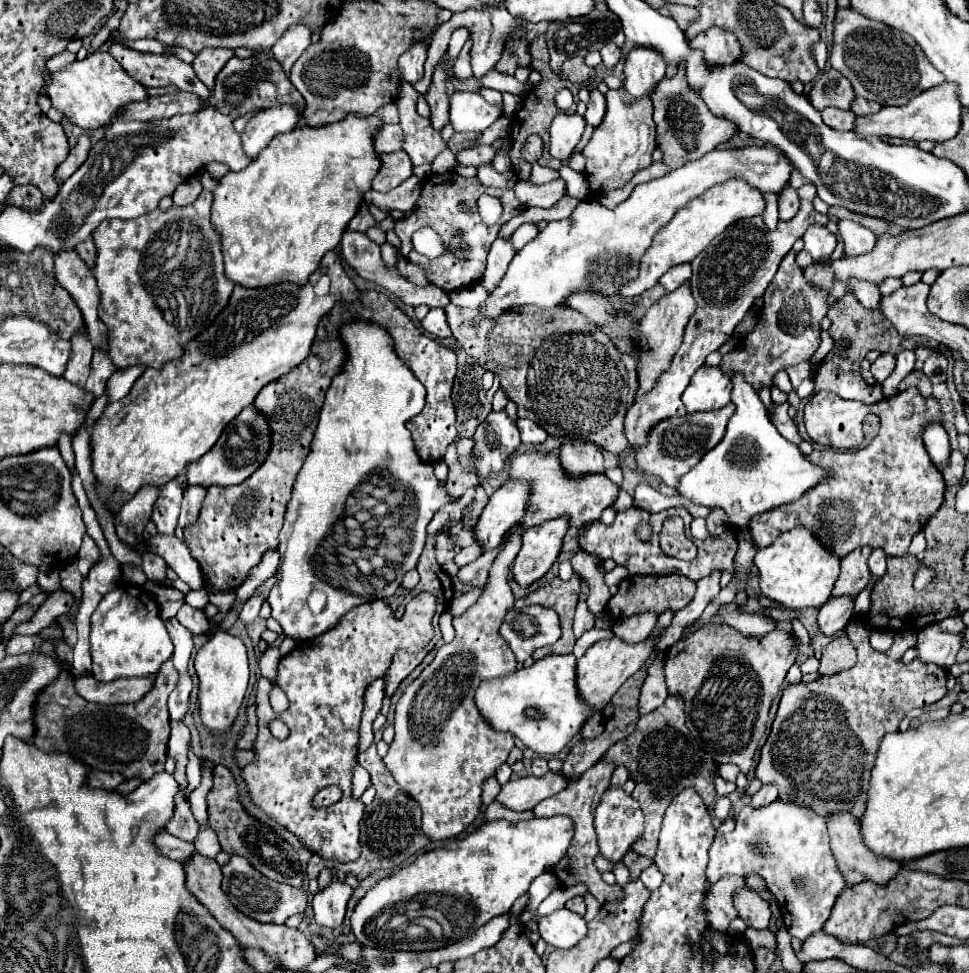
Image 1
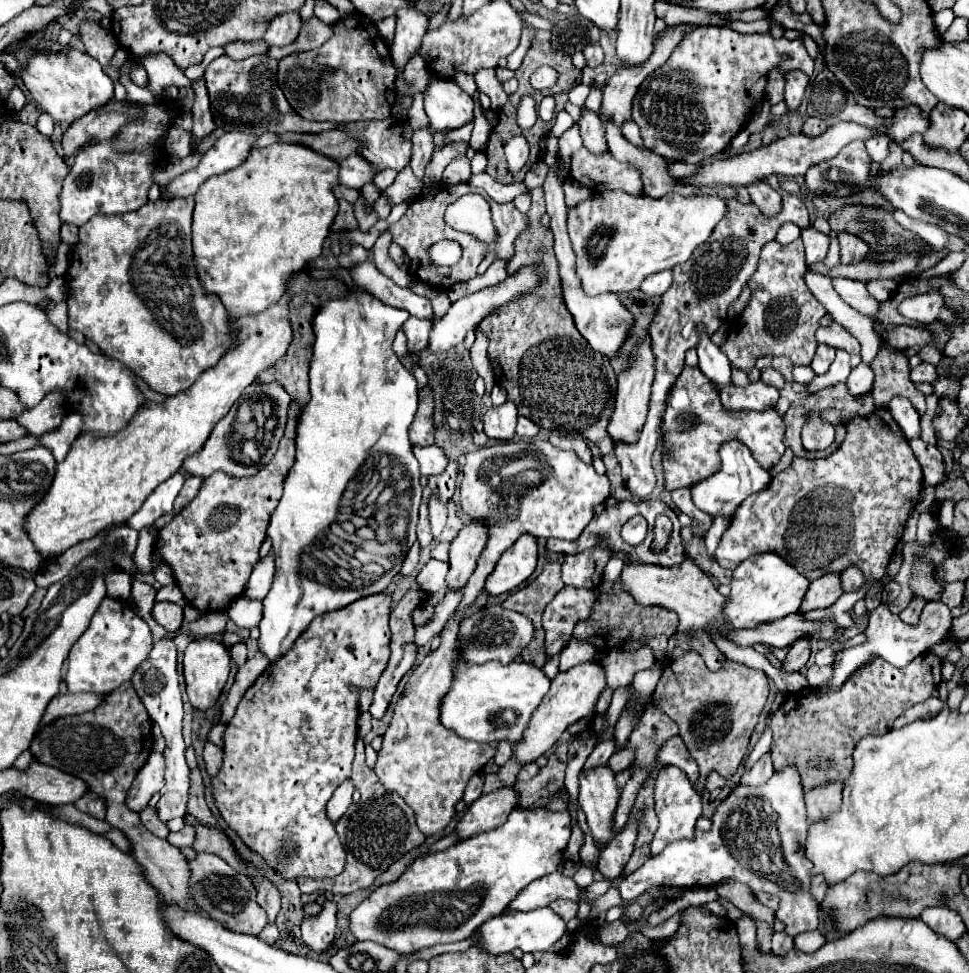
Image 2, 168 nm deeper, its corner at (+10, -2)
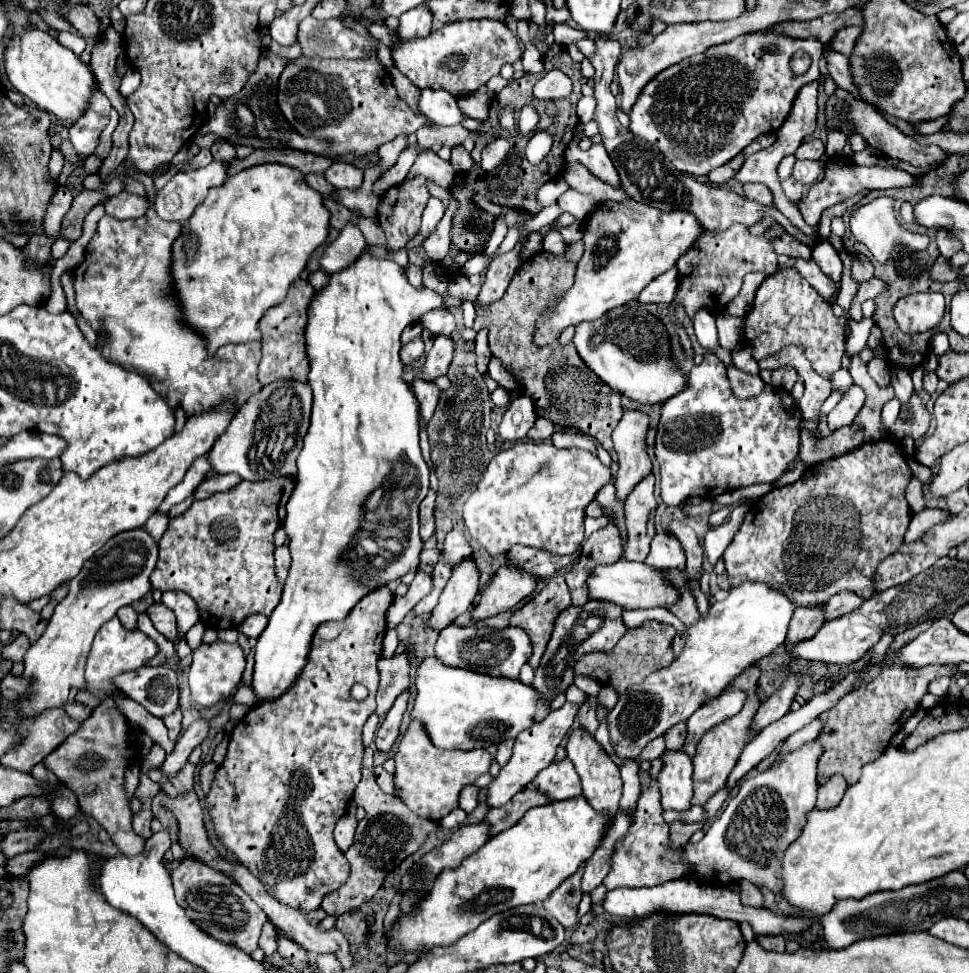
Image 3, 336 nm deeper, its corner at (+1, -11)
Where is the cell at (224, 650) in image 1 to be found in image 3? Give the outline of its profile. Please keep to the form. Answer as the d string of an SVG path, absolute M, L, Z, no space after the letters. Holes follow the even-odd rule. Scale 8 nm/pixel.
M214 642L214 644L202 644L198 650L192 654L192 666L188 672L188 682L190 682L190 692L192 700L204 708L210 708L218 702L224 702L240 684L242 672L244 672L244 654L238 644L228 644L228 642Z

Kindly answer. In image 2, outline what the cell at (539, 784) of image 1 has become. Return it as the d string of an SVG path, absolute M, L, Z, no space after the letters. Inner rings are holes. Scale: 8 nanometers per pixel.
M501 787L493 793L481 795L473 805L469 805L467 813L461 817L461 821L455 827L457 839L465 841L473 835L485 833L489 829L495 829L505 823L507 815L515 809L515 795L513 789Z

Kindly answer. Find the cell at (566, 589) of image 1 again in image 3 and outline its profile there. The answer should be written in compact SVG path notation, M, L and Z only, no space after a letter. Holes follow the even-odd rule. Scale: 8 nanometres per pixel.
M556 574L546 582L540 594L536 594L530 602L512 612L510 624L524 628L532 640L534 652L530 656L530 666L534 670L538 668L544 648L554 630L554 618L568 606L570 606L568 586L564 582L564 576Z

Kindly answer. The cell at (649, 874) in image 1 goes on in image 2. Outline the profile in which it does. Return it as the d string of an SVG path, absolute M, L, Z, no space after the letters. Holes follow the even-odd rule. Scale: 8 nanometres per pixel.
M783 767L773 773L773 777L759 785L737 785L735 791L719 801L713 817L711 817L711 829L709 831L695 831L695 837L679 839L675 843L669 843L661 853L649 857L637 871L631 875L625 875L625 881L619 883L619 893L625 901L641 899L645 893L651 893L653 889L659 889L661 885L675 885L675 887L713 887L719 881L735 879L745 885L749 885L753 891L765 891L775 893L781 897L777 919L785 923L785 933L795 937L803 931L815 931L819 923L819 905L809 895L809 861L805 855L801 855L801 843L807 835L807 813L805 813L805 801L803 801L803 785L801 775L797 767Z

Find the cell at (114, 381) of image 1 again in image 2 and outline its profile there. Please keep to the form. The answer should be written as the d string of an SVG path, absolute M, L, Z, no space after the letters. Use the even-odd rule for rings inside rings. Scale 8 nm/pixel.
M69 413L63 417L63 421L57 429L39 437L39 445L47 447L53 453L55 461L61 463L61 459L65 459L67 451L71 449L71 443L75 441L79 429L81 429L81 415Z

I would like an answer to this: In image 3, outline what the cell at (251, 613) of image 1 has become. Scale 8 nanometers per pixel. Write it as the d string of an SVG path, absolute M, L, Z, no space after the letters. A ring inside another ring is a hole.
M284 544L282 548L276 550L276 576L280 584L284 584L288 576L288 568L290 568L290 552L288 552L288 546Z

